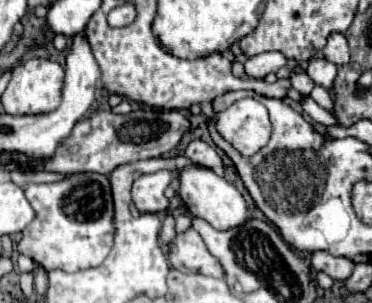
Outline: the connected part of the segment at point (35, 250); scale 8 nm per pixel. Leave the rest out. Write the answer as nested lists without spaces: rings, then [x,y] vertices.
[[[73,173],[63,181],[55,183],[29,183],[25,185],[25,197],[35,211],[35,219],[23,229],[23,237],[17,243],[21,255],[31,257],[43,269],[63,269],[63,271],[81,271],[97,267],[107,257],[113,243],[113,201],[109,179],[99,173]]]

